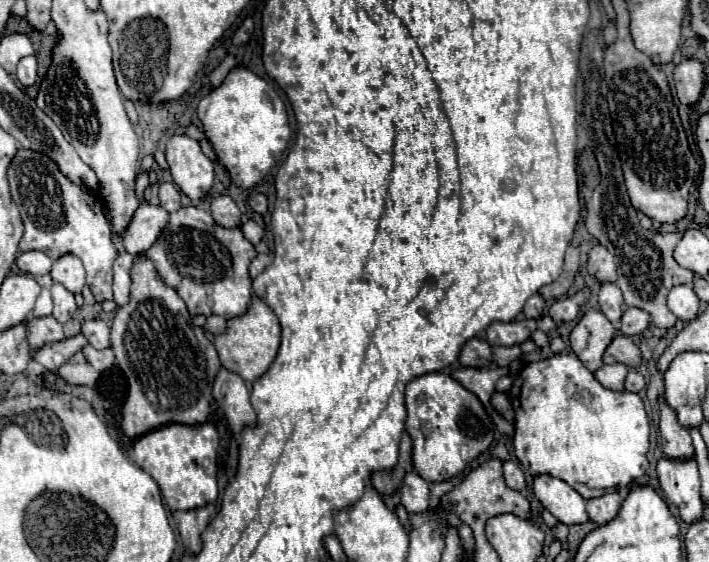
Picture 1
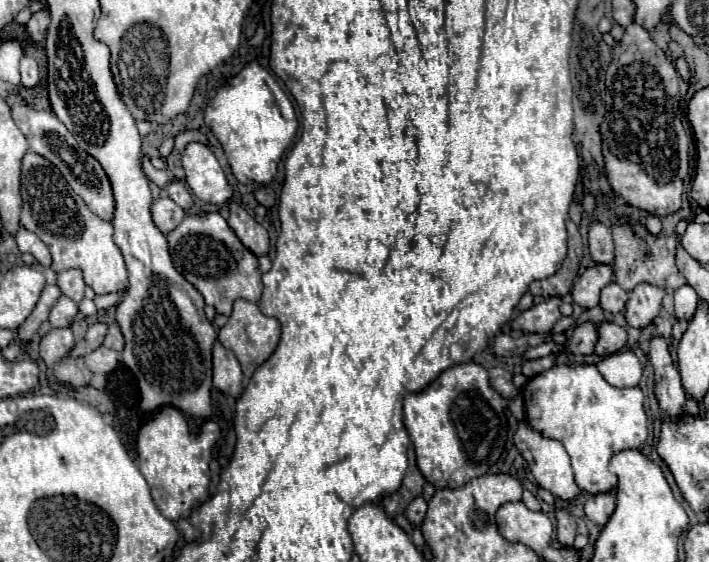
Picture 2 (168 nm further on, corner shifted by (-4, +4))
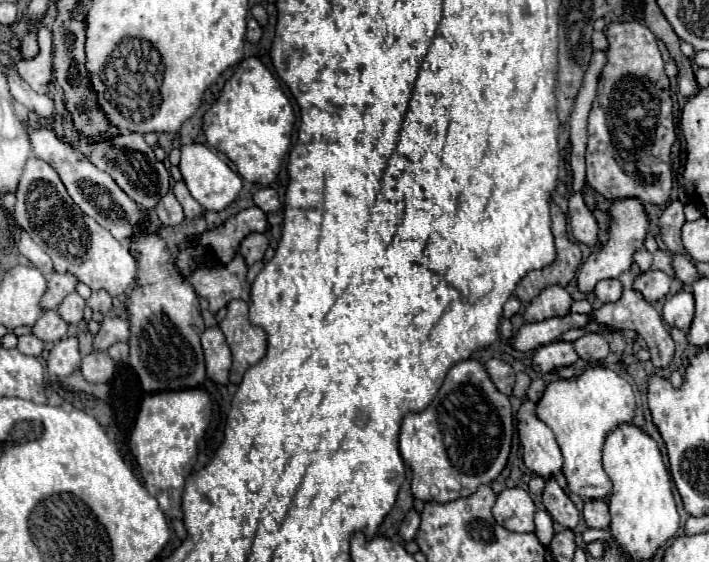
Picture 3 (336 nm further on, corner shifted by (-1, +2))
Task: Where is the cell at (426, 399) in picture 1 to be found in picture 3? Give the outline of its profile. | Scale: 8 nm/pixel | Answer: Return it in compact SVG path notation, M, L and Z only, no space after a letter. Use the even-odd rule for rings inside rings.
M473 358L457 362L449 370L443 386L439 388L437 396L427 406L427 410L407 414L403 418L399 434L399 452L413 472L411 494L423 502L437 500L441 504L473 494L479 486L491 484L503 472L511 452L511 440L513 440L513 414L509 398L493 386L481 362Z

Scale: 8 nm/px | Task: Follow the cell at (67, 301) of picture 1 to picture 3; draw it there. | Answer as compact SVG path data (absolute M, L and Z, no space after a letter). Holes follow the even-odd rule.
M47 310L35 324L33 324L33 336L37 336L43 342L57 342L67 334L69 326L65 326L65 322L61 322L61 318L57 318L55 310Z

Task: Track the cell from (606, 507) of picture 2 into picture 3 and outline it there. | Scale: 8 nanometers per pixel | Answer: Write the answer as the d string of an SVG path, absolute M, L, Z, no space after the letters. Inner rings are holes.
M585 500L583 518L589 528L609 528L609 506L605 500Z

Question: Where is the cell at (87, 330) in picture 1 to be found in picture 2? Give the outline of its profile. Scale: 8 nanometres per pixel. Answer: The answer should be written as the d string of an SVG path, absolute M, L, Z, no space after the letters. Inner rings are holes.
M110 324L110 326L108 326L106 338L104 338L104 346L106 346L106 348L112 348L112 350L116 350L116 352L122 352L122 348L124 348L124 338L122 338L122 332L120 332L118 324Z

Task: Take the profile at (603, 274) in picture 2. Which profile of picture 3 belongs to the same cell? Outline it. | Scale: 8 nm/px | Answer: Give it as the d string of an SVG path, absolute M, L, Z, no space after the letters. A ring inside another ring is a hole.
M619 198L613 200L609 206L609 228L607 228L607 242L597 250L591 252L585 264L579 270L579 290L581 292L593 292L595 284L599 280L607 278L619 278L625 270L631 268L633 264L633 252L643 246L645 236L649 228L649 216L641 204L639 198Z

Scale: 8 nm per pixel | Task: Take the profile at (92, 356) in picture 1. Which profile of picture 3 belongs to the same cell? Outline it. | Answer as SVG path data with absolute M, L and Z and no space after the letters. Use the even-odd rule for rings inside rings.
M93 352L83 358L81 374L87 382L109 382L115 372L115 362L107 352Z

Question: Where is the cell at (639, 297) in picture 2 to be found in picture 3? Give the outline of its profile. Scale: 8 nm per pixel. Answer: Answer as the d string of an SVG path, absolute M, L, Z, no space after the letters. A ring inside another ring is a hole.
M649 270L649 272L641 272L635 278L633 284L635 290L639 290L649 302L655 302L659 298L665 298L671 290L671 276L665 274L663 270Z

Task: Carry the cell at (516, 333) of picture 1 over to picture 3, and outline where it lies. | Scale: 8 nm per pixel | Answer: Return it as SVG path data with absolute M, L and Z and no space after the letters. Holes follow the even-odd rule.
M549 286L535 300L527 304L527 310L523 316L525 316L525 322L541 322L553 316L569 314L571 304L573 304L573 298L563 286Z

